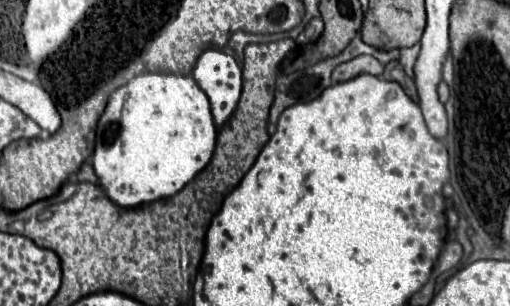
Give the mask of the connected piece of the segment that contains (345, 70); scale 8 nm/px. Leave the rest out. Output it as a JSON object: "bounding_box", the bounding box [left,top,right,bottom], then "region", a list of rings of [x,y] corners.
{"bounding_box":[332,54,384,82],"region":[[[362,54],[362,56],[356,56],[356,58],[344,62],[344,64],[338,64],[332,70],[332,82],[344,82],[344,80],[350,80],[364,72],[378,76],[378,74],[382,74],[382,70],[384,70],[384,66],[374,56]]]}

